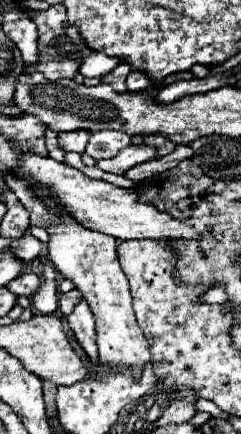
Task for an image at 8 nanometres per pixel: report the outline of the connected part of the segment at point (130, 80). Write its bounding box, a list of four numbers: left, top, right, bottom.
[127,70,151,92]

